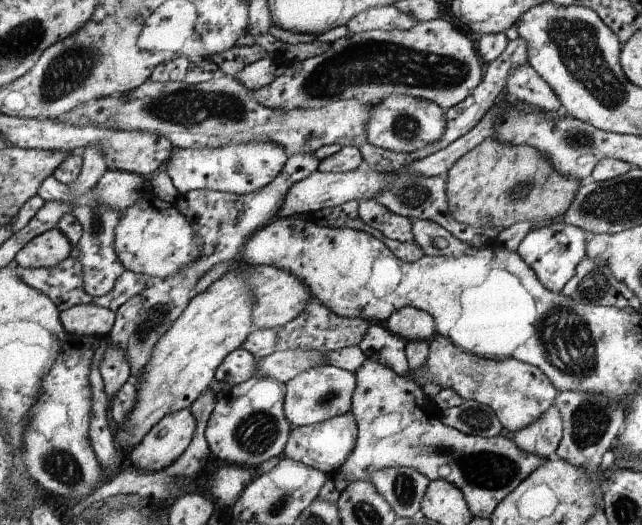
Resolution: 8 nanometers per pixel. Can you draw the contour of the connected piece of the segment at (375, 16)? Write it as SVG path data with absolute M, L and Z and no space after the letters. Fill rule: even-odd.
M397 6L375 7L371 10L361 12L359 16L355 16L349 22L347 28L349 34L365 34L369 30L383 29L383 30L409 30L413 28L417 20L409 16L406 12L399 10Z

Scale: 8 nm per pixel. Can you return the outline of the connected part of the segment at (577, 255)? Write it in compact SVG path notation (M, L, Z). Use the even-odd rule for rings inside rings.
M563 219L556 220L551 226L533 227L520 242L518 253L531 266L543 286L553 292L562 292L563 287L575 276L579 263L587 257L587 246L591 234L583 228L567 224Z

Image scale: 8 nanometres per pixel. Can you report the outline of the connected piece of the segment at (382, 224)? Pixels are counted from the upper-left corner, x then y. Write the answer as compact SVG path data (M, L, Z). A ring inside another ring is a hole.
M377 199L363 200L358 214L368 227L381 231L386 237L406 243L415 243L411 217L401 216L387 206L379 204Z

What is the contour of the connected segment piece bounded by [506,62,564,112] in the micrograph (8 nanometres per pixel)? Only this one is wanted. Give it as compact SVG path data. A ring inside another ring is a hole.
M529 62L511 70L507 78L506 96L516 102L530 103L538 109L564 110L561 98Z

